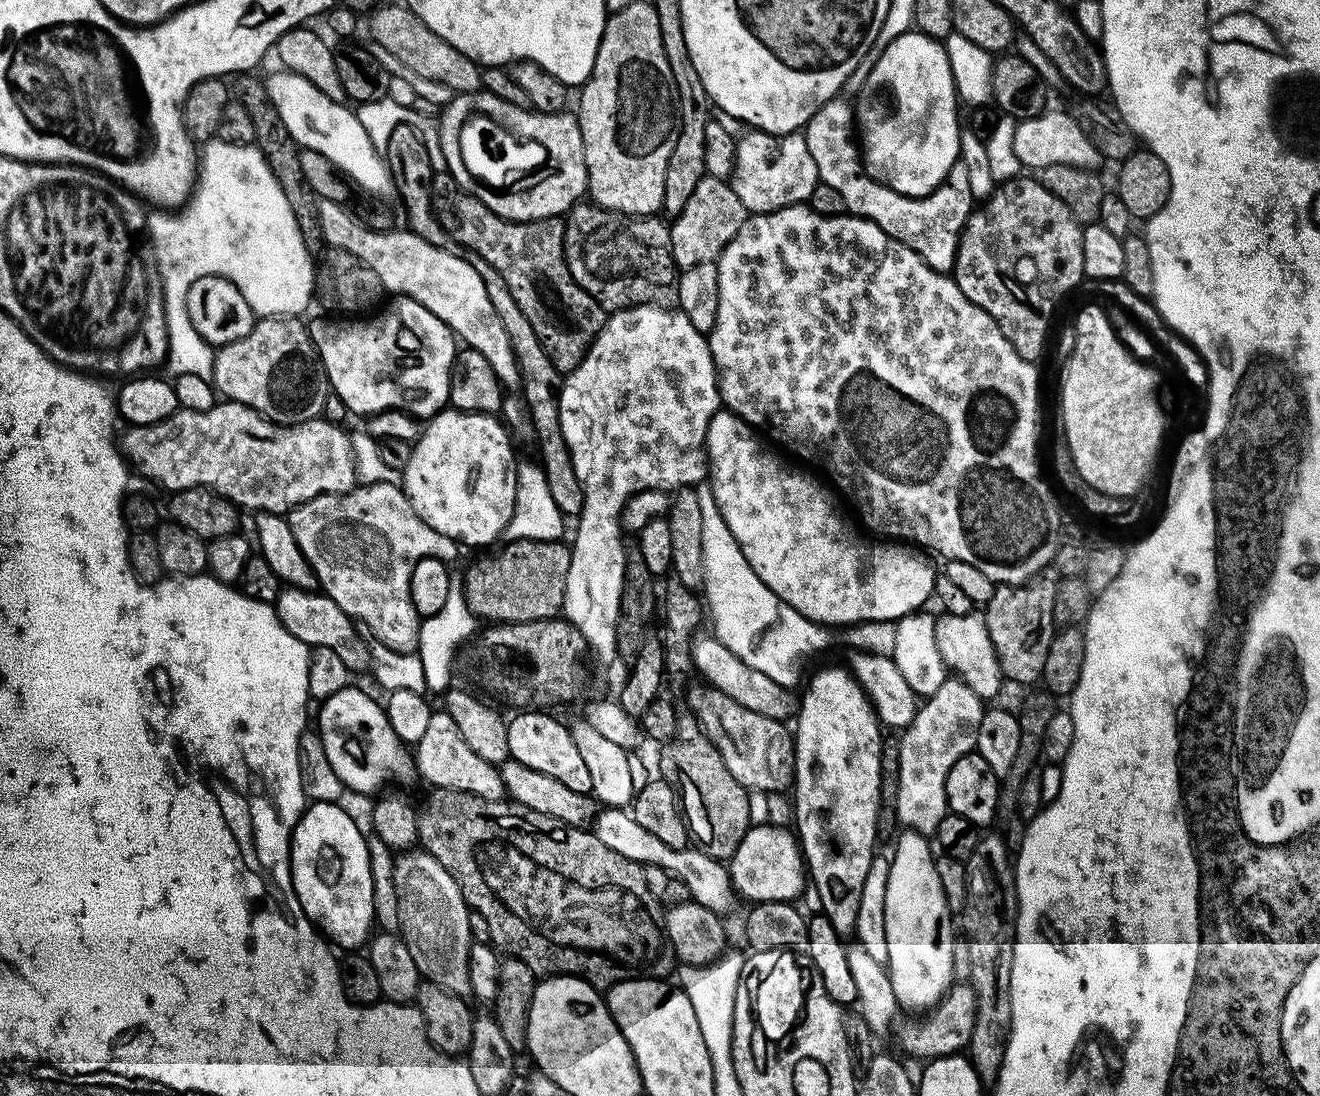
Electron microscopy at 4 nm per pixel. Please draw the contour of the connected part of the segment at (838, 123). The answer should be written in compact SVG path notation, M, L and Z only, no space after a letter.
M844 98L827 100L810 117L802 135L810 146L814 166L818 166L820 183L834 186L834 190L842 194L844 207L851 215L874 221L887 236L893 236L915 250L935 272L948 274L953 271L951 268L956 260L956 247L960 244L960 231L968 220L968 211L974 207L970 178L963 166L955 169L954 178L949 179L946 186L923 198L903 196L872 180L864 174L862 152L854 135L853 105Z

